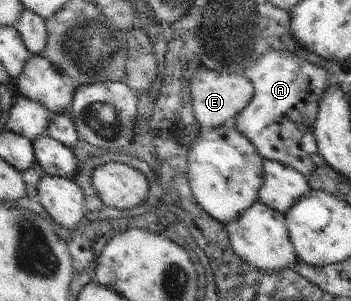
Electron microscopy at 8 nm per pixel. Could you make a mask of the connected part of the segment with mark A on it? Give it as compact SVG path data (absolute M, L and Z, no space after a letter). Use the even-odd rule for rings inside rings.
M269 50L249 66L244 75L254 84L254 95L253 100L237 116L235 128L253 144L261 158L295 168L308 178L317 166L300 149L300 143L303 135L314 130L317 104L329 86L329 74L320 65L312 64L292 52Z

